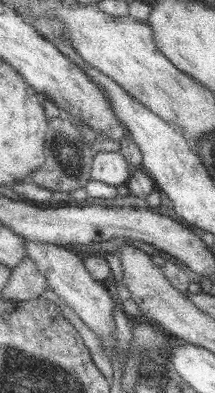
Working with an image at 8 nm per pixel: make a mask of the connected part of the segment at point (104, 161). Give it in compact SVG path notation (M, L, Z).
M120 150L97 152L94 155L91 180L109 186L121 186L128 182L132 169L133 166L127 163Z

